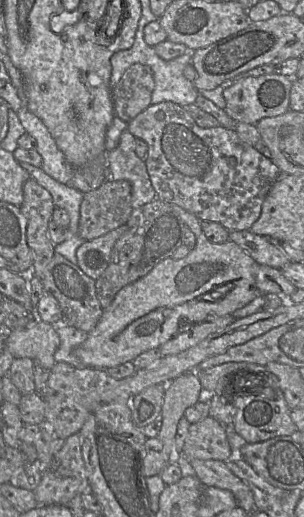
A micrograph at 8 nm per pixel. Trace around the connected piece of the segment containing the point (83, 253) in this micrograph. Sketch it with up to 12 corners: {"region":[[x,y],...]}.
{"region":[[124,224],[84,241],[76,264],[97,280],[109,264],[113,245]]}

